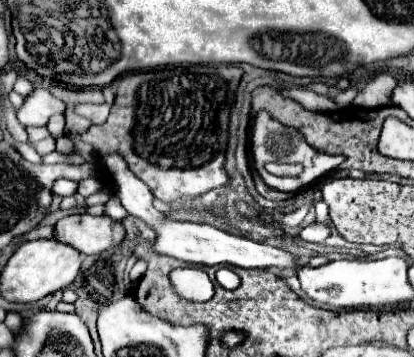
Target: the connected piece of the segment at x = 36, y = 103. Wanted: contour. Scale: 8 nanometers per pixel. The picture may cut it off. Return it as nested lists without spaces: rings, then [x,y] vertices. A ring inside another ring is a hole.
[[[35,88],[17,110],[17,120],[23,126],[45,126],[49,116],[65,110],[65,102],[55,98],[49,90]]]

